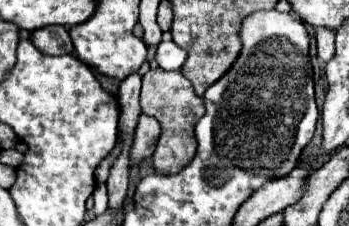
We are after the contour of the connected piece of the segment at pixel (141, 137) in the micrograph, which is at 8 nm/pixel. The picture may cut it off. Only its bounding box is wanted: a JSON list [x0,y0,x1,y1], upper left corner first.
[129,114,161,166]

